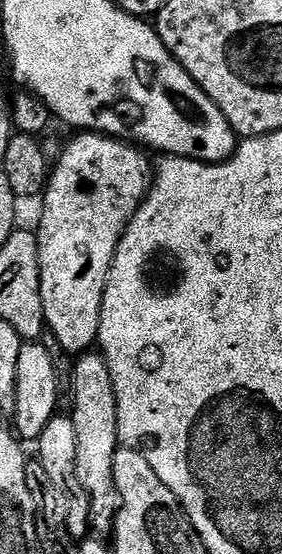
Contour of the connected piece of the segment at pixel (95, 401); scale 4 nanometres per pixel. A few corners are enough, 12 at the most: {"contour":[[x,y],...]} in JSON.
{"contour":[[100,353],[73,365],[77,476],[89,525],[117,520],[117,398]]}

